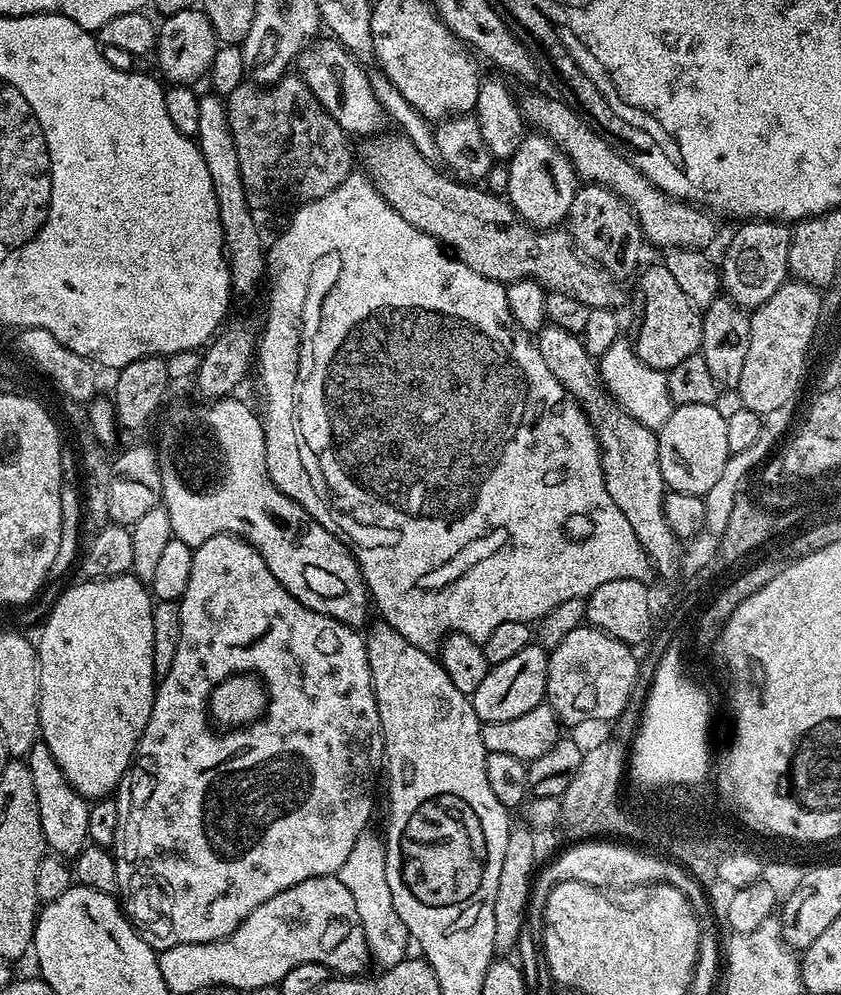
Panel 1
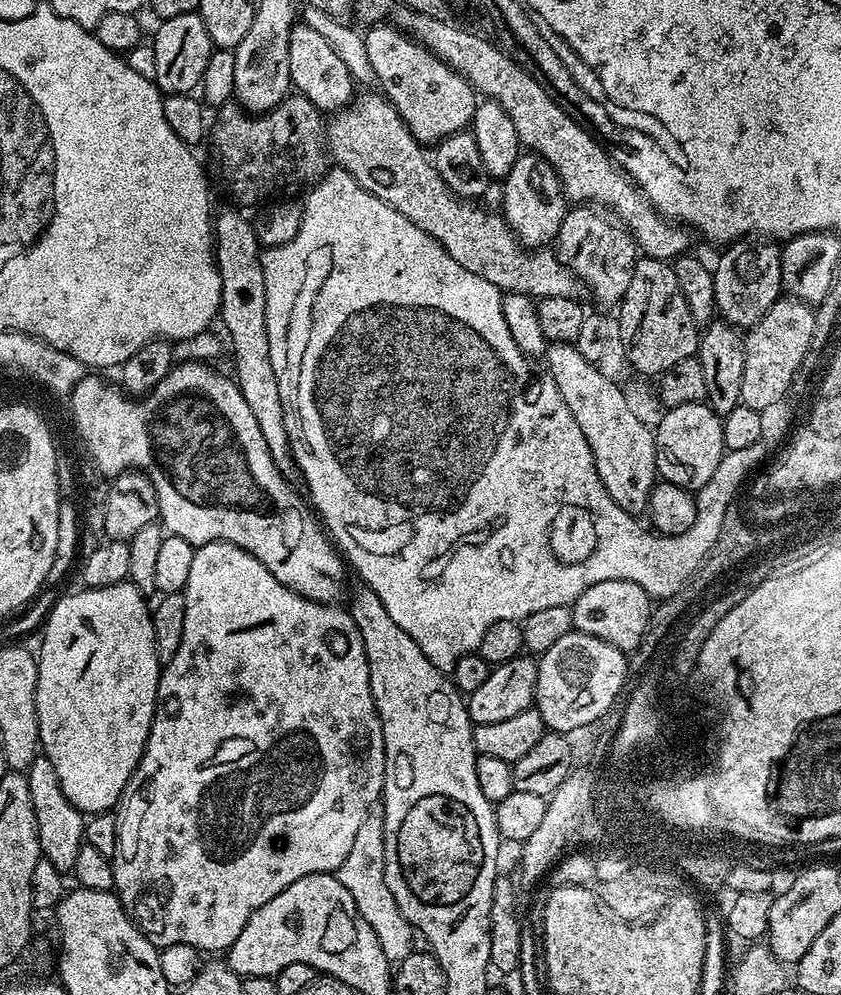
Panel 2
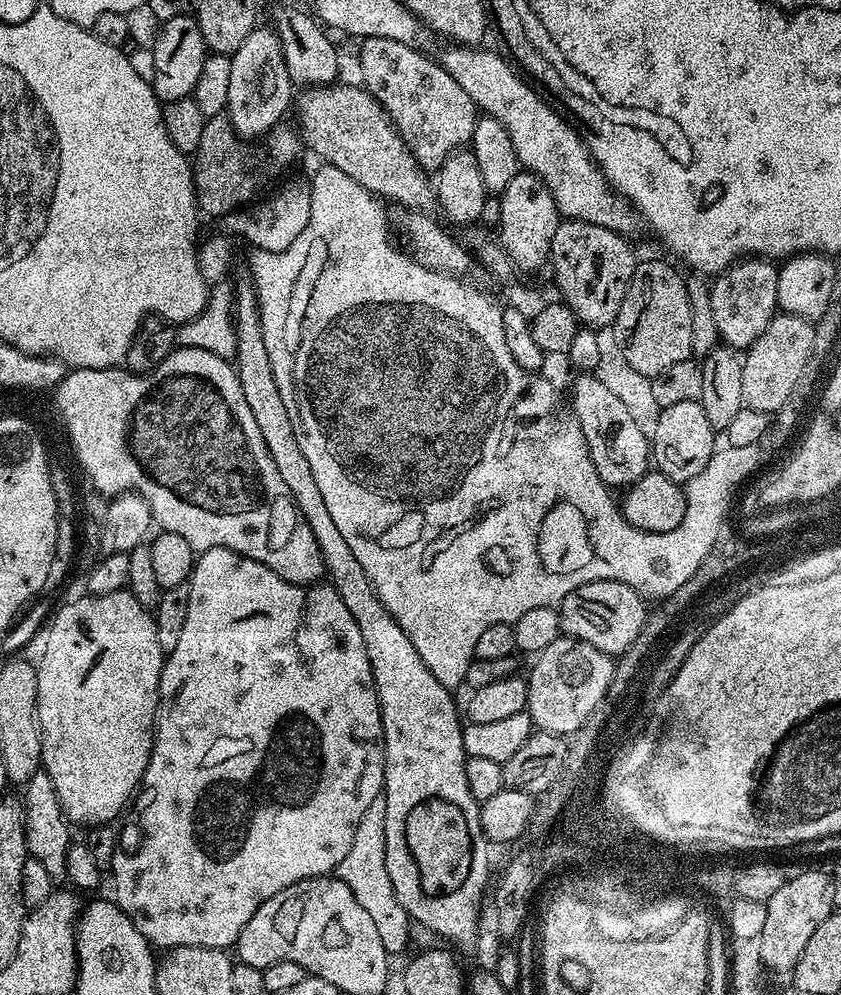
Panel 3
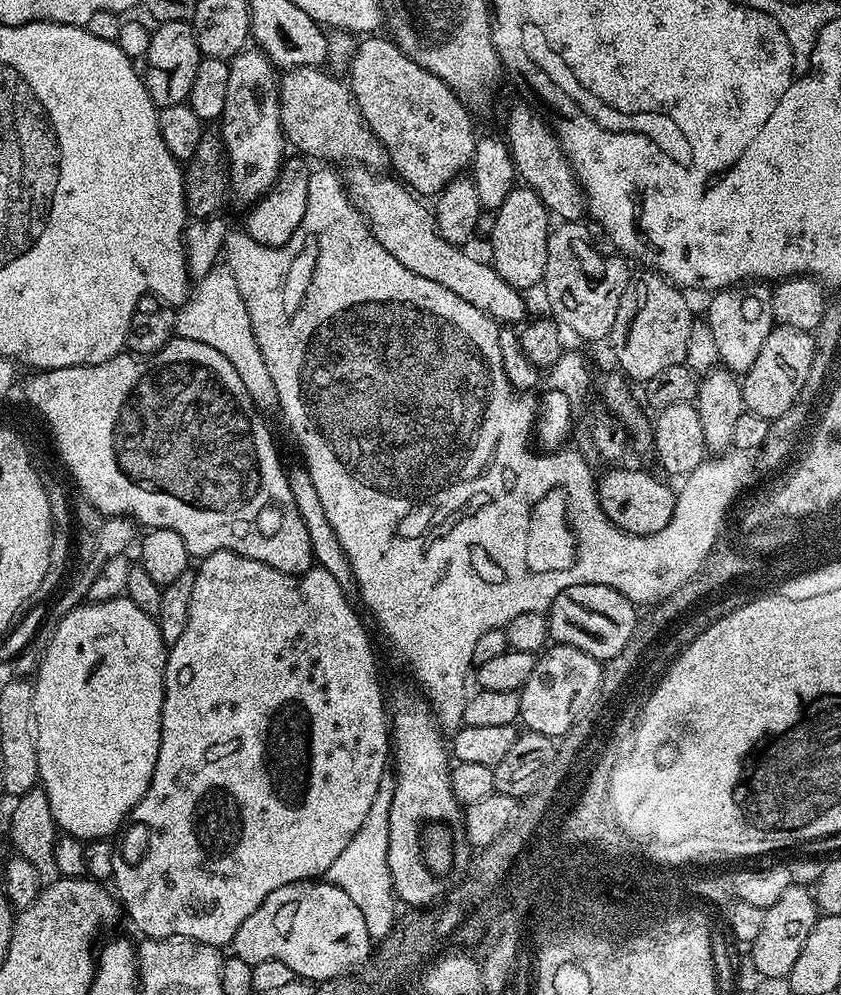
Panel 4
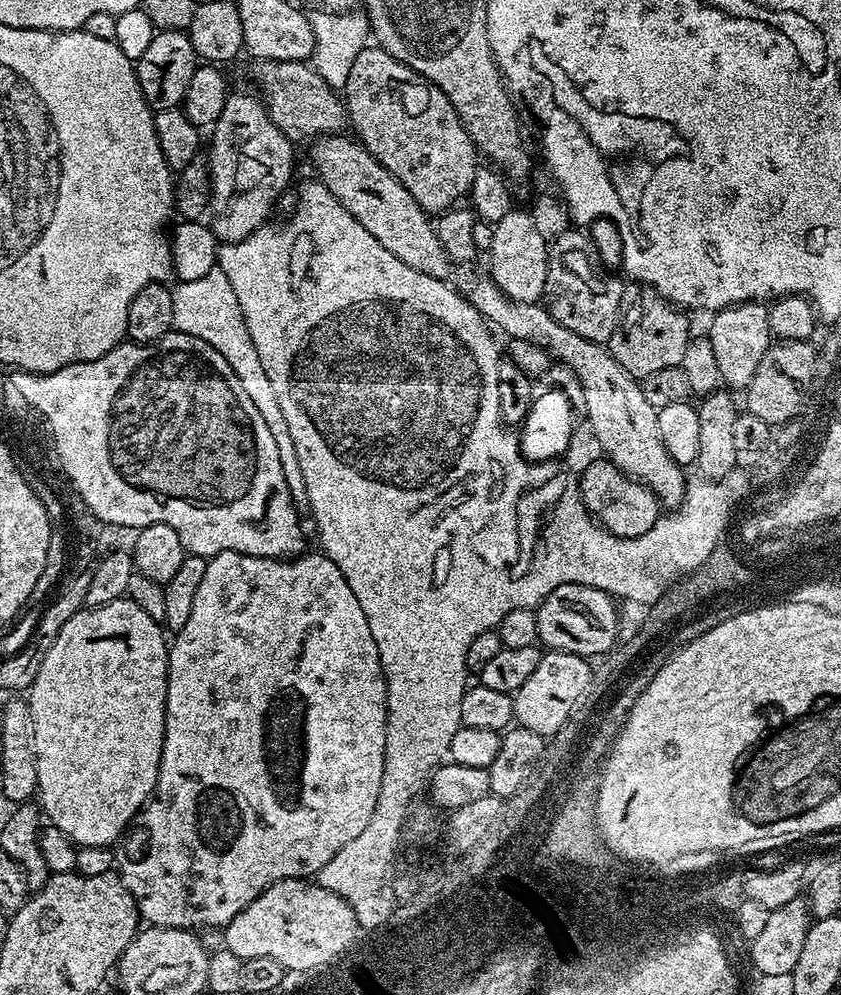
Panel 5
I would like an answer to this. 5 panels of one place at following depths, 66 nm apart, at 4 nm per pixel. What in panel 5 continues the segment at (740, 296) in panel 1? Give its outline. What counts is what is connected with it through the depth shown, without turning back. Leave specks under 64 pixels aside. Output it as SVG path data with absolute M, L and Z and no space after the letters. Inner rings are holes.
M760 302L734 304L730 308L721 308L711 317L712 325L706 329L710 346L714 346L714 358L718 361L718 374L729 389L746 390L758 371L758 362L762 354L774 343L774 337L768 321L768 308Z

